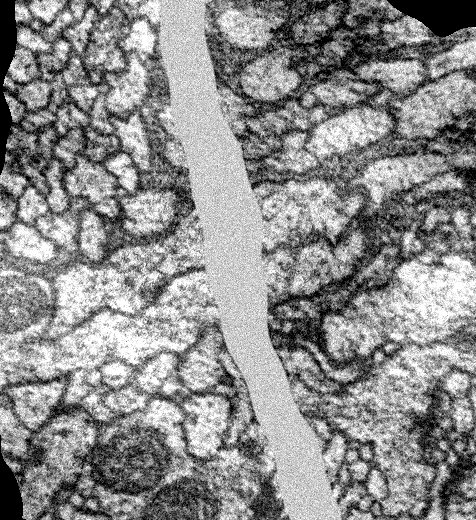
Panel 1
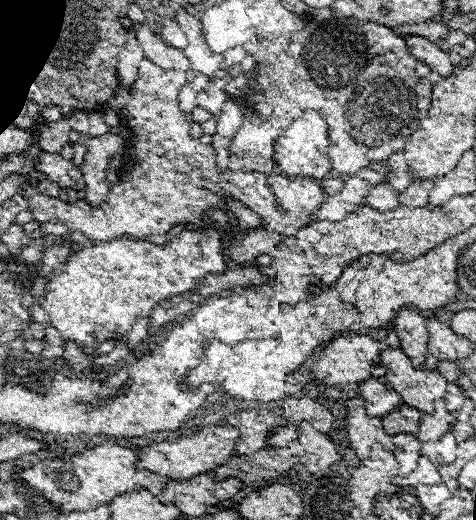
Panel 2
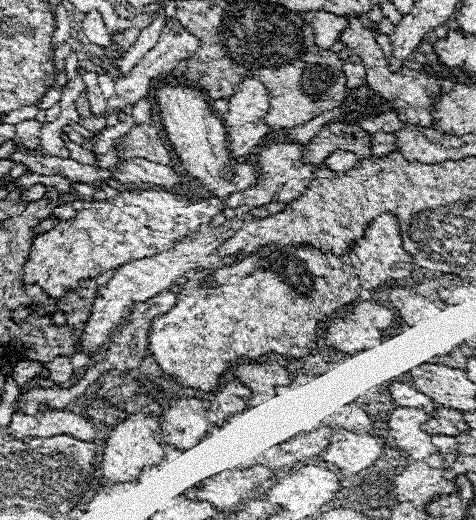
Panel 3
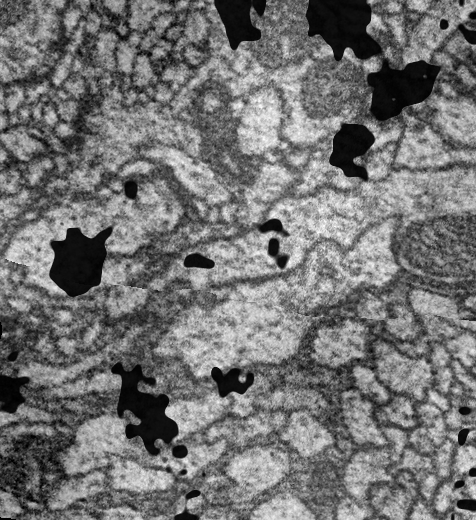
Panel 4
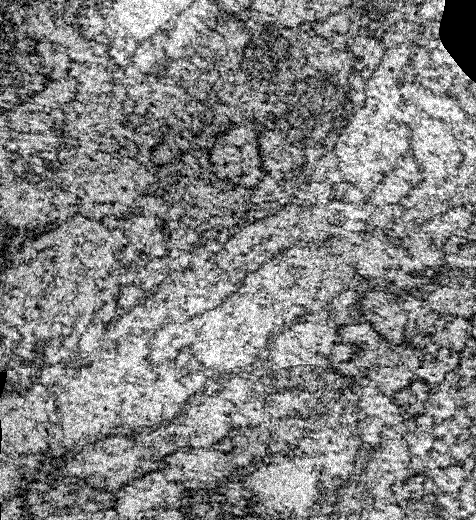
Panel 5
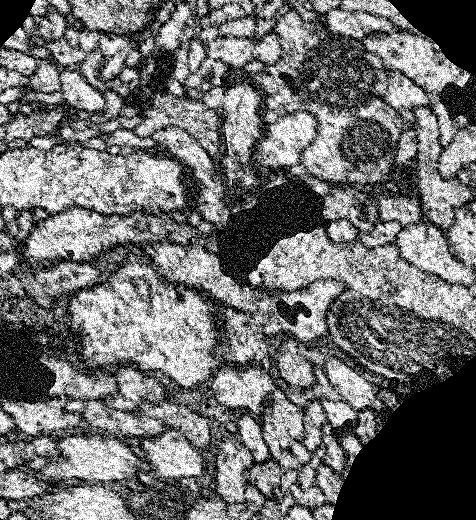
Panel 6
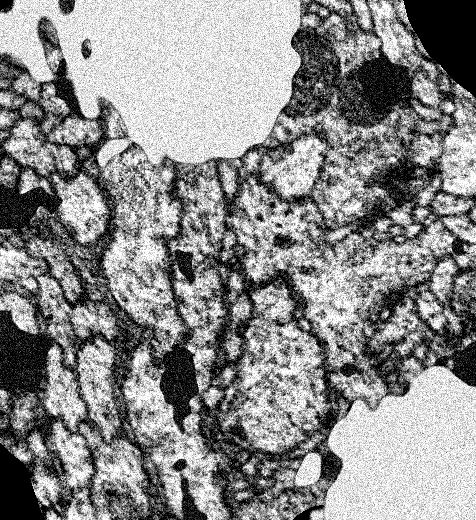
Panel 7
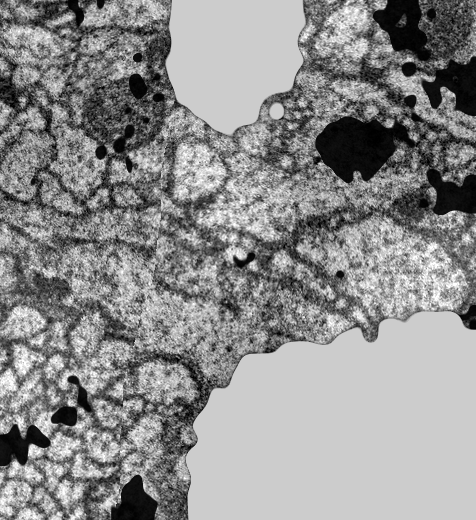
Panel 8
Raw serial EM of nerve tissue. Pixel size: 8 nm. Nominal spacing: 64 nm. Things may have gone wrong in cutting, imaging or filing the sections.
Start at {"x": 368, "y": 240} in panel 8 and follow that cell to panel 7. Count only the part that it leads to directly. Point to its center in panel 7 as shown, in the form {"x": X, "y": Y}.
{"x": 275, "y": 403}

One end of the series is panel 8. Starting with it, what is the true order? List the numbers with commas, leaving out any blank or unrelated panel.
8, 5, 7, 2, 1, 4, 6, 3

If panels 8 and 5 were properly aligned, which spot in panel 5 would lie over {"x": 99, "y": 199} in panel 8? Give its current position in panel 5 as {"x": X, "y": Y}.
{"x": 349, "y": 193}

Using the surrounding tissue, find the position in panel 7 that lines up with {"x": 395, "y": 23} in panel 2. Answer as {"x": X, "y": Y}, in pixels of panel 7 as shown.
{"x": 372, "y": 23}

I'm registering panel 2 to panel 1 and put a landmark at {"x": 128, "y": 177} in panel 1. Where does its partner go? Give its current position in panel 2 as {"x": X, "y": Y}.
{"x": 377, "y": 393}

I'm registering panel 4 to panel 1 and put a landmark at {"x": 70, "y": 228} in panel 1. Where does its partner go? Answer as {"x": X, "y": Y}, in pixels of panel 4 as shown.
{"x": 419, "y": 326}

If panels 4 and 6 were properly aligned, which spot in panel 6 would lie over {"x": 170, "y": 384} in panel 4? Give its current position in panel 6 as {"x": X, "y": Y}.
{"x": 70, "y": 344}

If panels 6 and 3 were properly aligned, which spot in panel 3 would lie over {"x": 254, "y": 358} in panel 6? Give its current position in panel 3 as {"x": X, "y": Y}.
{"x": 348, "y": 294}

